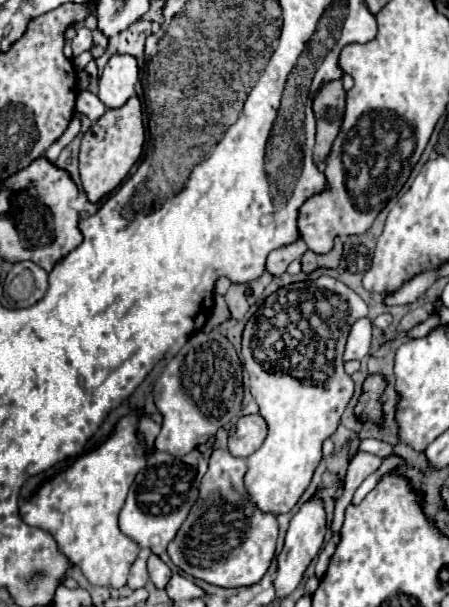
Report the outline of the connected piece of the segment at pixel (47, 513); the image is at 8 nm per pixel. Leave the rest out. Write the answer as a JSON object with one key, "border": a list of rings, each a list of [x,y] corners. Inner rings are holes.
{"border":[[[122,417],[118,427],[114,429],[114,433],[108,437],[106,443],[102,443],[100,447],[92,449],[86,455],[80,455],[66,471],[62,471],[60,475],[56,475],[54,479],[44,483],[20,507],[20,517],[32,527],[40,527],[40,529],[48,531],[56,539],[60,553],[64,553],[64,557],[72,565],[76,565],[92,585],[98,585],[98,587],[122,589],[126,585],[128,571],[140,553],[140,545],[136,541],[132,541],[130,537],[126,537],[118,529],[118,513],[126,501],[126,493],[128,493],[134,477],[146,463],[146,449],[138,439],[136,425],[138,425],[136,417]]]}

